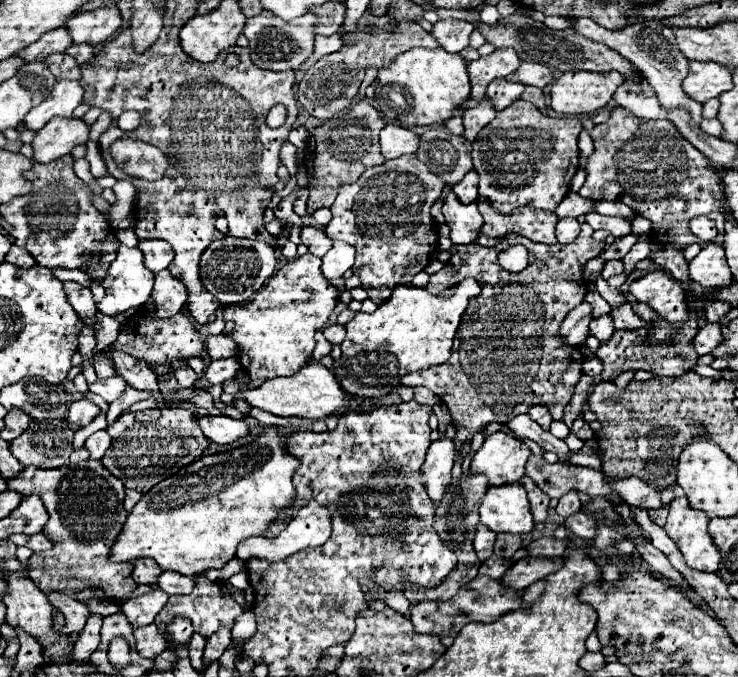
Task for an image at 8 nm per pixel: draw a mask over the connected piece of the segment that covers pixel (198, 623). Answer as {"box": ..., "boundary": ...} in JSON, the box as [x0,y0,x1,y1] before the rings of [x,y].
{"box":[154,576,242,638],"boundary":[[[196,576],[196,586],[190,594],[186,596],[170,596],[166,608],[162,608],[162,612],[159,612],[155,618],[154,623],[157,627],[161,628],[164,624],[168,624],[172,618],[176,616],[184,616],[184,618],[190,618],[192,620],[192,626],[196,632],[200,632],[204,638],[210,638],[220,626],[228,626],[232,628],[234,620],[238,614],[242,614],[242,606],[238,602],[232,600],[230,596],[230,590],[224,586],[224,584],[216,584],[216,582],[210,582],[208,578],[204,576]]]}

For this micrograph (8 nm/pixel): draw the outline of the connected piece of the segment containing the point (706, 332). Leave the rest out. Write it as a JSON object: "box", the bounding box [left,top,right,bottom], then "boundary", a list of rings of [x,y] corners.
{"box":[694,322,722,356],"boundary":[[[706,322],[706,326],[696,334],[694,338],[694,350],[704,356],[704,354],[710,354],[718,344],[722,342],[722,332],[720,332],[720,324],[710,324]]]}

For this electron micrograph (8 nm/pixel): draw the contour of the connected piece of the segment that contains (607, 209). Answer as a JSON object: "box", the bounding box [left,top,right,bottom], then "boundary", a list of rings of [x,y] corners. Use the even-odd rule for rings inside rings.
{"box":[594,200,636,218],"boundary":[[[596,200],[594,202],[594,212],[604,214],[604,216],[618,216],[618,218],[636,218],[630,208],[622,202],[608,202],[608,200]]]}

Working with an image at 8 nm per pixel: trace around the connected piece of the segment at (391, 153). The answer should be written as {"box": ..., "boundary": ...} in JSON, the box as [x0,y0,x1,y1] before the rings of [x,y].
{"box":[380,124,420,160],"boundary":[[[388,124],[380,132],[380,148],[386,160],[392,160],[404,154],[414,154],[418,150],[418,144],[420,144],[420,136],[402,126]]]}

